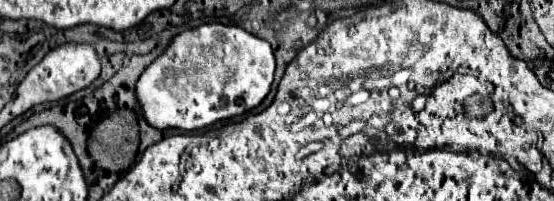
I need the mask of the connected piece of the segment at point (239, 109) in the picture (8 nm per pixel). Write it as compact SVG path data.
M206 23L196 29L182 31L172 39L168 49L140 75L136 83L136 95L142 105L142 113L146 121L158 129L184 129L194 131L208 127L220 119L230 119L248 113L258 107L264 97L270 93L270 85L274 81L274 53L268 41L248 33L238 25L222 25L222 23Z

